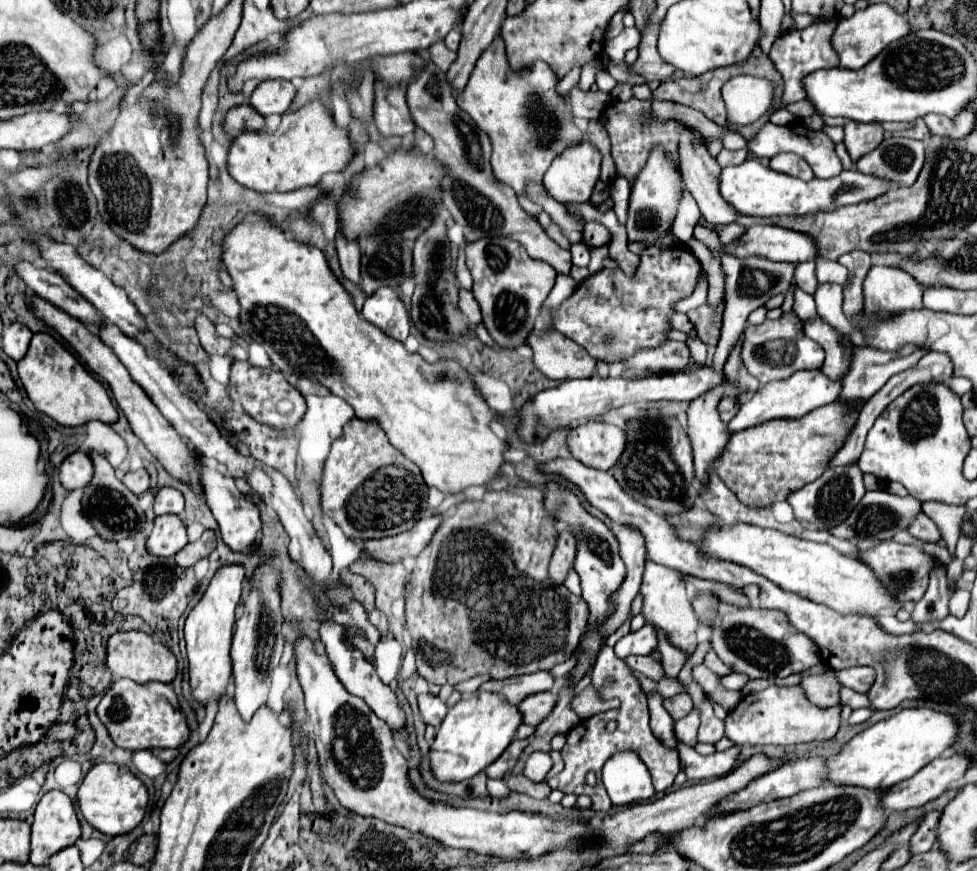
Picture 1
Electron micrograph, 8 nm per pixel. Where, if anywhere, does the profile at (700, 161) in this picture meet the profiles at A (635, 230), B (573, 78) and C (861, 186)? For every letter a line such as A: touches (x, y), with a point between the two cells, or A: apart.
A: touches (681, 175)
B: apart
C: touches (721, 194)

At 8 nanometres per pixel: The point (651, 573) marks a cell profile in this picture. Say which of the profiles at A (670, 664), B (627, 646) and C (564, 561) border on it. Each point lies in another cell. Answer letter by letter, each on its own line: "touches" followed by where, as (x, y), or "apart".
A: touches (672, 645)
B: touches (652, 624)
C: apart

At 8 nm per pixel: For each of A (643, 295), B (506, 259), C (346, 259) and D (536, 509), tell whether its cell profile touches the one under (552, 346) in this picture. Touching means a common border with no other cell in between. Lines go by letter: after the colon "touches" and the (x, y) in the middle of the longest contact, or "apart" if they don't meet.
A: touches (576, 343)
B: touches (529, 335)
C: apart
D: apart

